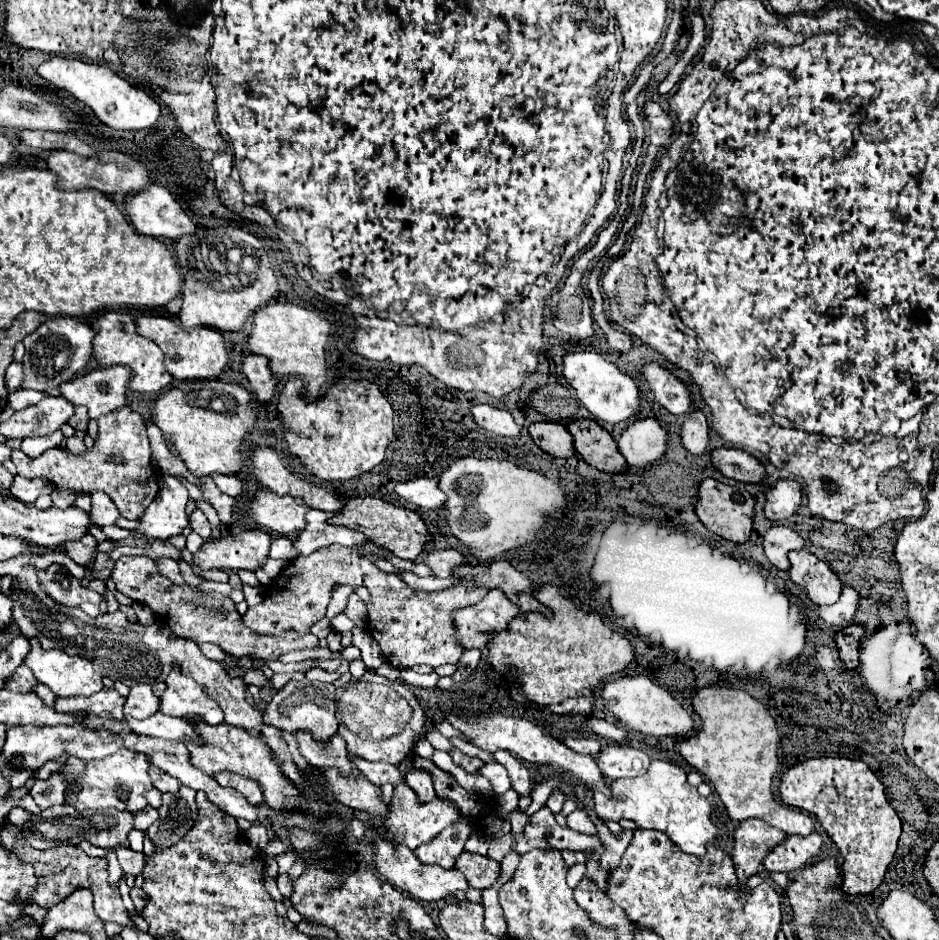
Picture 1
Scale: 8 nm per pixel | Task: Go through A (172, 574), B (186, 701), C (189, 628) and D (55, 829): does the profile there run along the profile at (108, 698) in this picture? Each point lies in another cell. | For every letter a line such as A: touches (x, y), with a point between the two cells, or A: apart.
A: apart
B: apart
C: apart
D: apart

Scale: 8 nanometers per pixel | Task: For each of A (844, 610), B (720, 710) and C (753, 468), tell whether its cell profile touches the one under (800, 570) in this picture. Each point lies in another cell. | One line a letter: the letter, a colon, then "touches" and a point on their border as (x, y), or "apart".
A: touches (832, 603)
B: apart
C: apart

